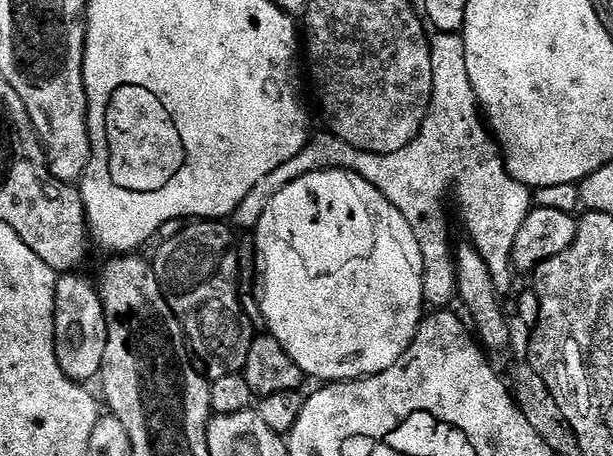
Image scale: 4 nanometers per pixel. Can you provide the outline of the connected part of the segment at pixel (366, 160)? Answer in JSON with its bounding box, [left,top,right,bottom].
[234,32,581,306]

